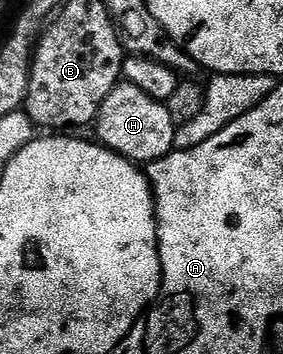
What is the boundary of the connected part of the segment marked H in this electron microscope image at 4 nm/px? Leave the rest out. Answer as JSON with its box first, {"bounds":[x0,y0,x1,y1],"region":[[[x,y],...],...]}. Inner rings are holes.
{"bounds":[94,80,177,163],"region":[[[125,80],[106,95],[94,122],[99,144],[133,163],[151,163],[173,152],[177,148],[177,128],[165,102],[150,99],[146,91]]]}

